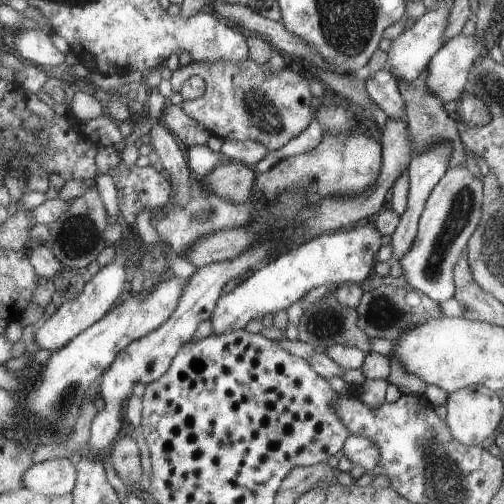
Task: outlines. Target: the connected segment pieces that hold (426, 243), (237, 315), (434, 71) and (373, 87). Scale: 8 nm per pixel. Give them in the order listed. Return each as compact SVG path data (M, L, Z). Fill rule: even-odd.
M451 168L433 187L421 215L419 234L400 265L411 288L424 292L431 300L443 304L456 296L454 280L457 262L467 254L468 244L483 218L484 182L465 168Z
M364 222L362 226L351 230L341 229L339 232L322 234L297 248L278 254L252 273L252 276L243 279L235 290L219 298L210 319L212 333L223 336L230 330L245 330L251 320L262 320L268 314L275 316L277 312L289 308L307 292L323 284L329 284L333 288L344 283L368 284L374 273L377 252L381 250L383 242L383 234L373 223Z
M484 32L483 38L479 36L463 36L459 34L457 38L449 40L447 44L443 45L443 48L431 59L430 64L426 68L429 70L429 78L427 78L427 86L429 90L439 96L443 100L443 104L451 101L460 100L461 96L467 91L467 84L469 83L469 74L471 74L471 68L475 66L475 62L479 58L483 58L483 48L487 44L487 48L492 44L489 42L489 32Z
M386 68L378 70L364 82L366 92L389 117L407 121L407 102L395 74Z

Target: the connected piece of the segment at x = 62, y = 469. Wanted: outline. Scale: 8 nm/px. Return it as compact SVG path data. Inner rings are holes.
M48 460L34 464L23 478L23 489L41 496L67 496L77 484L77 465L73 460Z

